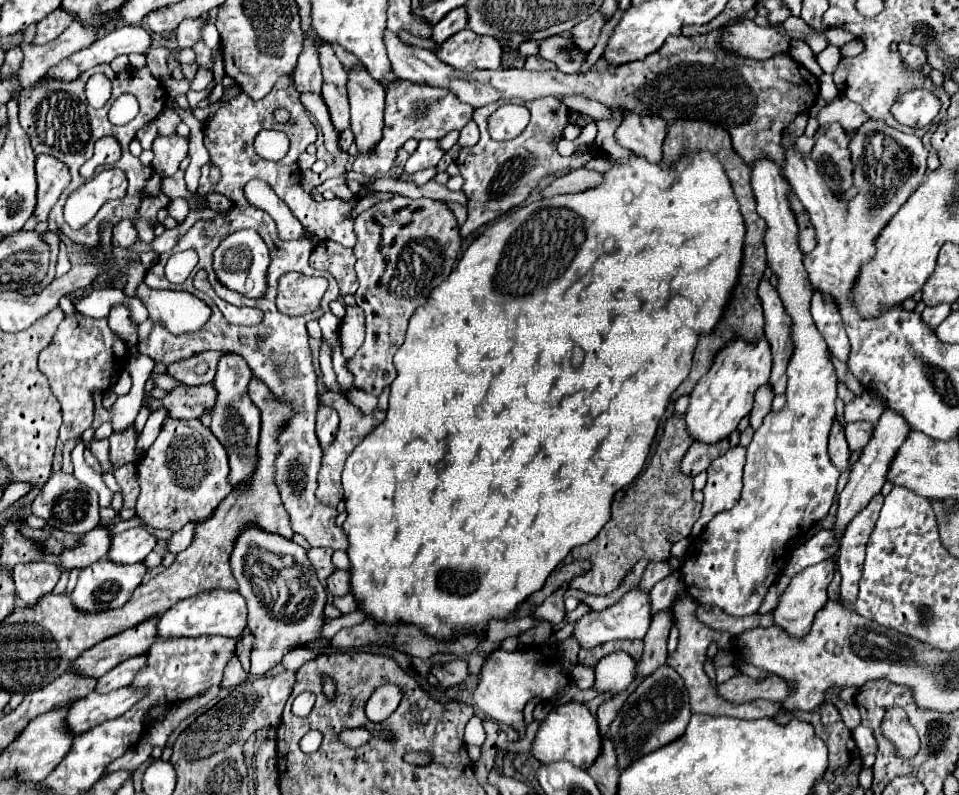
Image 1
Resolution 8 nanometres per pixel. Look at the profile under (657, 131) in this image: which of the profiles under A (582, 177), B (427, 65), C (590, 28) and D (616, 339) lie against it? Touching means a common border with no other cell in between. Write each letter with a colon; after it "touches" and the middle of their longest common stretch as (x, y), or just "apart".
A: apart
B: touches (649, 114)
C: apart
D: touches (644, 157)

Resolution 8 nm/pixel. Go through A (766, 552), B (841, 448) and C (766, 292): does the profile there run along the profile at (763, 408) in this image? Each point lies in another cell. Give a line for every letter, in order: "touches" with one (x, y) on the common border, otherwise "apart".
A: touches (763, 420)
B: apart
C: touches (771, 389)

